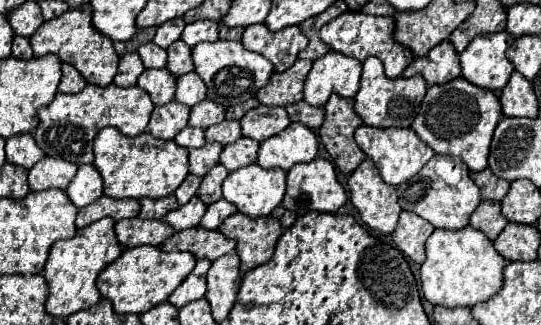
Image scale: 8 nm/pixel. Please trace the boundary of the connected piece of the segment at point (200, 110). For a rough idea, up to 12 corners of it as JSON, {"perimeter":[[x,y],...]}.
{"perimeter":[[204,99],[192,107],[188,125],[208,129],[224,121],[224,109]]}

